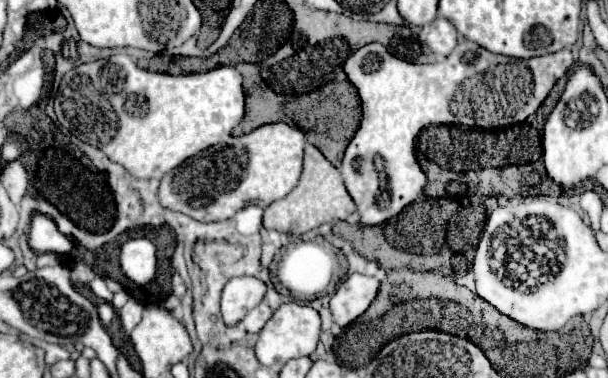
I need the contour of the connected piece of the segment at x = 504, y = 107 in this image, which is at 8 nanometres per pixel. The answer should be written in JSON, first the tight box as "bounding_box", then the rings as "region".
{"bounding_box":[341,39,573,225],"region":[[[467,39],[461,41],[445,61],[427,63],[427,65],[399,59],[391,55],[381,43],[369,43],[357,49],[345,61],[343,71],[347,73],[349,81],[357,87],[357,93],[361,97],[363,119],[359,131],[355,133],[355,137],[351,139],[345,151],[341,175],[349,195],[355,199],[357,211],[361,213],[361,225],[379,225],[399,215],[409,203],[413,203],[421,195],[427,183],[427,175],[423,173],[415,153],[415,145],[421,129],[429,125],[467,125],[481,129],[497,129],[497,127],[521,123],[537,111],[537,107],[543,103],[547,93],[557,83],[557,79],[563,77],[571,69],[571,65],[573,65],[573,57],[569,49],[545,57],[515,59],[515,57],[491,53]]]}

